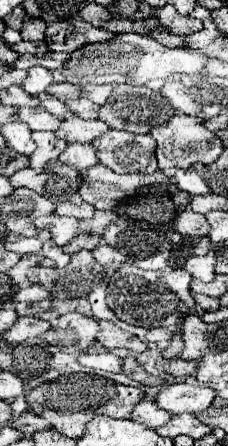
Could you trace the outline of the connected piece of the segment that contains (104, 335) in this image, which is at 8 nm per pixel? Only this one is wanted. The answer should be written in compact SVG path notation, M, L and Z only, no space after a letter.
M102 321L100 333L98 333L98 341L104 347L124 347L124 349L130 349L132 353L148 351L148 345L142 343L136 335L132 335L128 331L122 331L114 323L104 323L104 321Z

